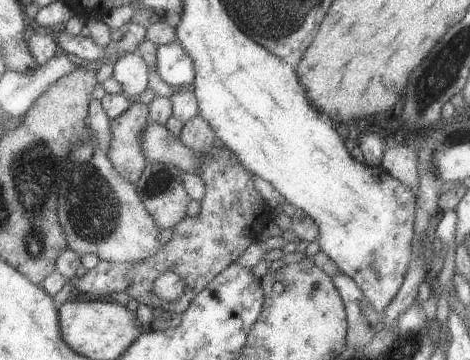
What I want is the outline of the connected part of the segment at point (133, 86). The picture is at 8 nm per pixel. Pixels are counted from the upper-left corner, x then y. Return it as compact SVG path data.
M138 52L122 54L113 65L113 77L128 99L139 97L149 87L148 67Z

